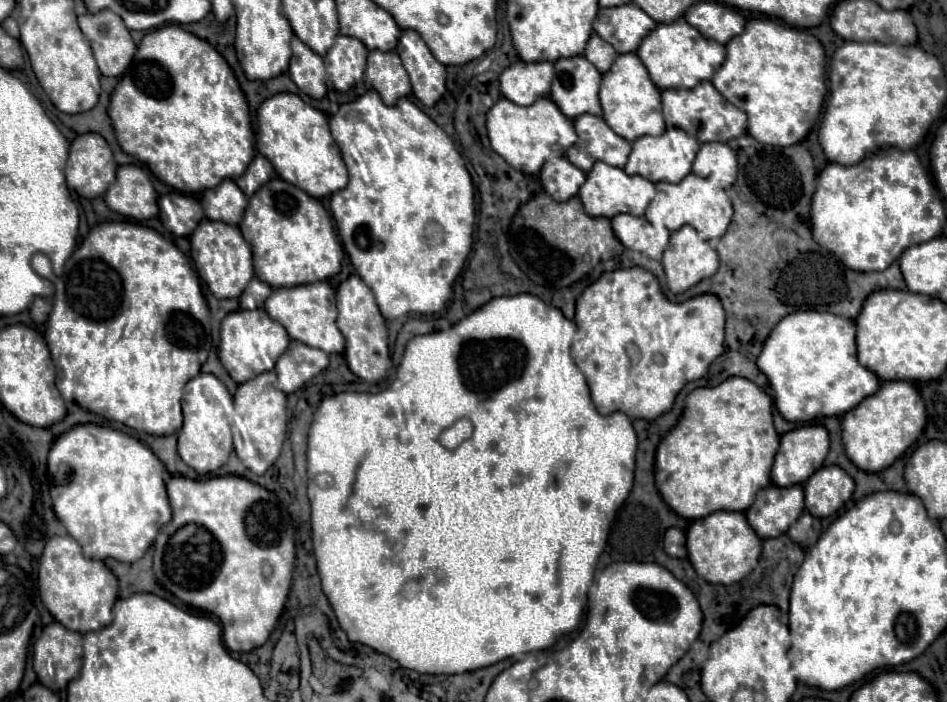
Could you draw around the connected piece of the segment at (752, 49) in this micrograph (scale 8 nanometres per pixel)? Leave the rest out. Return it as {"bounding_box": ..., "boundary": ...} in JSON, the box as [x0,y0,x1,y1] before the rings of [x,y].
{"bounding_box":[712,18,826,146],"boundary":[[[754,18],[742,36],[726,44],[726,60],[712,78],[714,88],[748,114],[748,134],[770,146],[790,146],[806,138],[826,98],[824,48],[812,34],[772,18]]]}

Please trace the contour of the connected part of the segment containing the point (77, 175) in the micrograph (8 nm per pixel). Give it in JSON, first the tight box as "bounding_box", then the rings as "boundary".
{"bounding_box":[66,134,116,200],"boundary":[[[82,134],[70,146],[66,182],[78,196],[92,200],[104,196],[106,188],[114,184],[116,168],[108,142],[100,134]]]}

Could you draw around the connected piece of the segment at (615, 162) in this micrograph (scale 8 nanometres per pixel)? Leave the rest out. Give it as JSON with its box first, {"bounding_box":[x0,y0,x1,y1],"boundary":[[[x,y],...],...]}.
{"bounding_box":[566,114,630,172],"boundary":[[[584,114],[574,120],[578,142],[566,152],[566,158],[582,172],[590,172],[594,162],[602,160],[610,166],[624,168],[630,156],[630,142],[614,134],[612,128],[594,114]]]}

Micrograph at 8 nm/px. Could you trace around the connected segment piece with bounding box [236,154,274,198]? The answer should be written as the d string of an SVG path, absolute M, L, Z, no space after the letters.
M256 156L250 164L248 164L248 168L246 168L246 172L240 176L240 178L236 178L236 184L242 188L242 192L246 192L246 196L250 198L262 184L266 184L266 180L270 180L274 176L274 168L272 168L272 164L264 158L264 156Z

